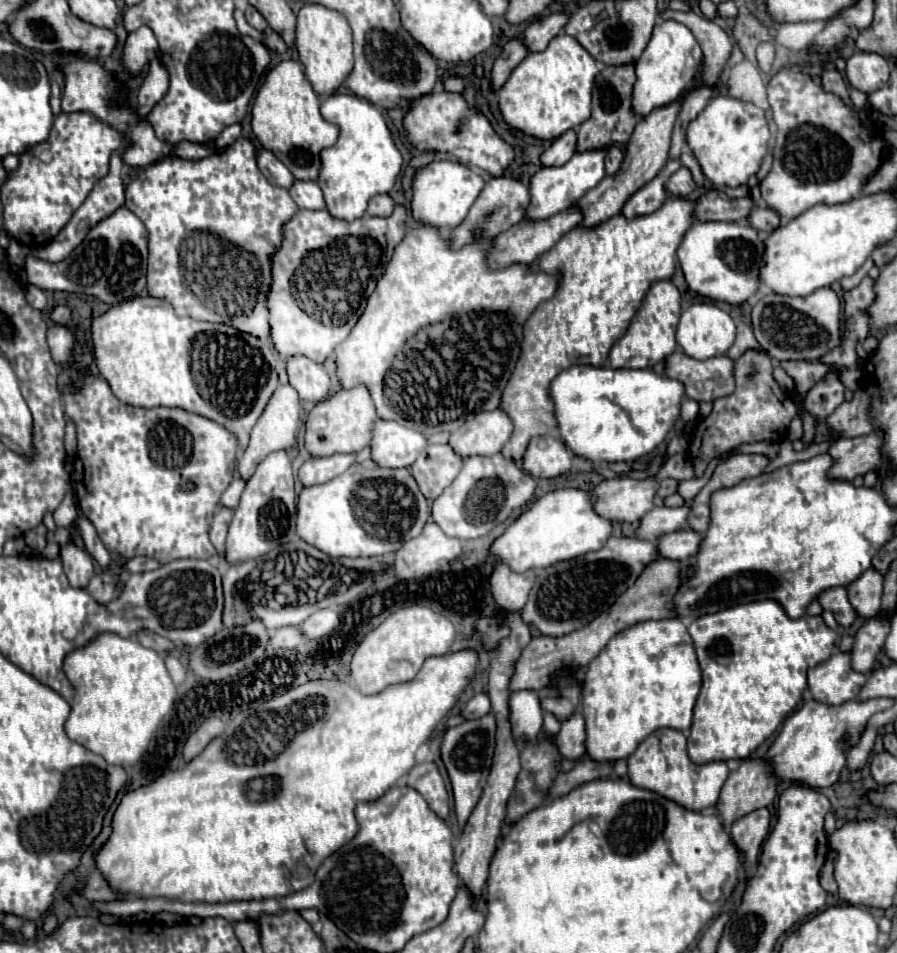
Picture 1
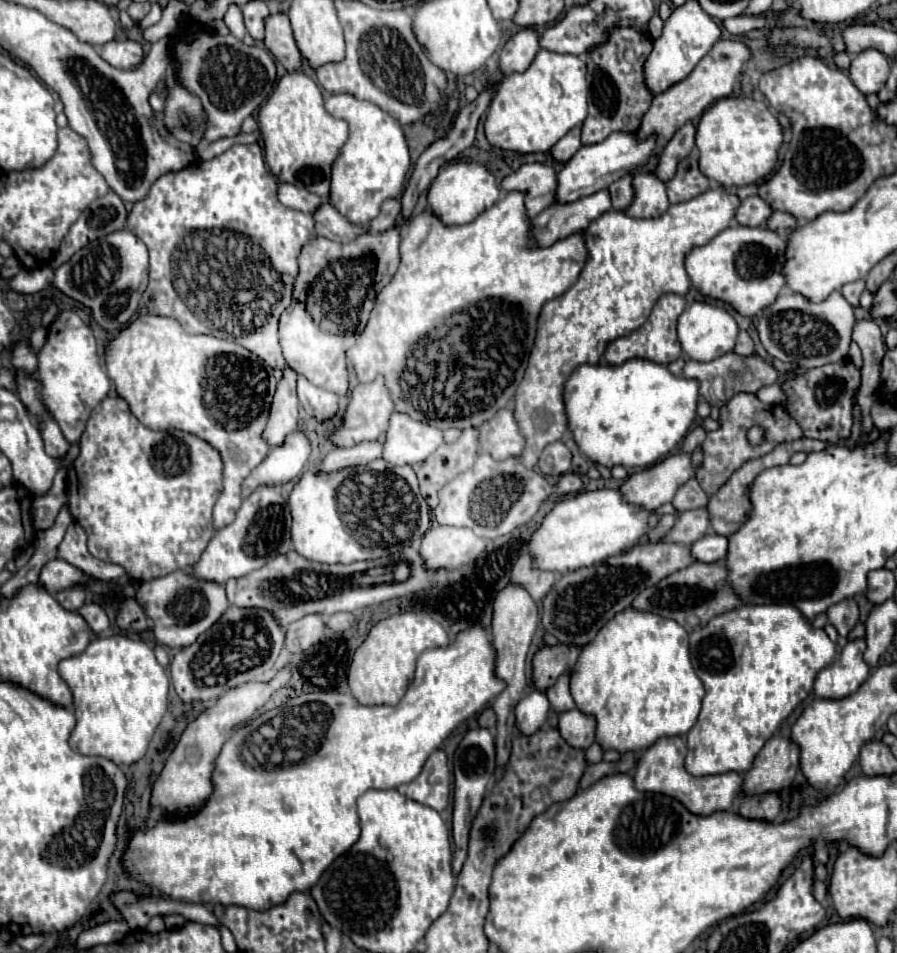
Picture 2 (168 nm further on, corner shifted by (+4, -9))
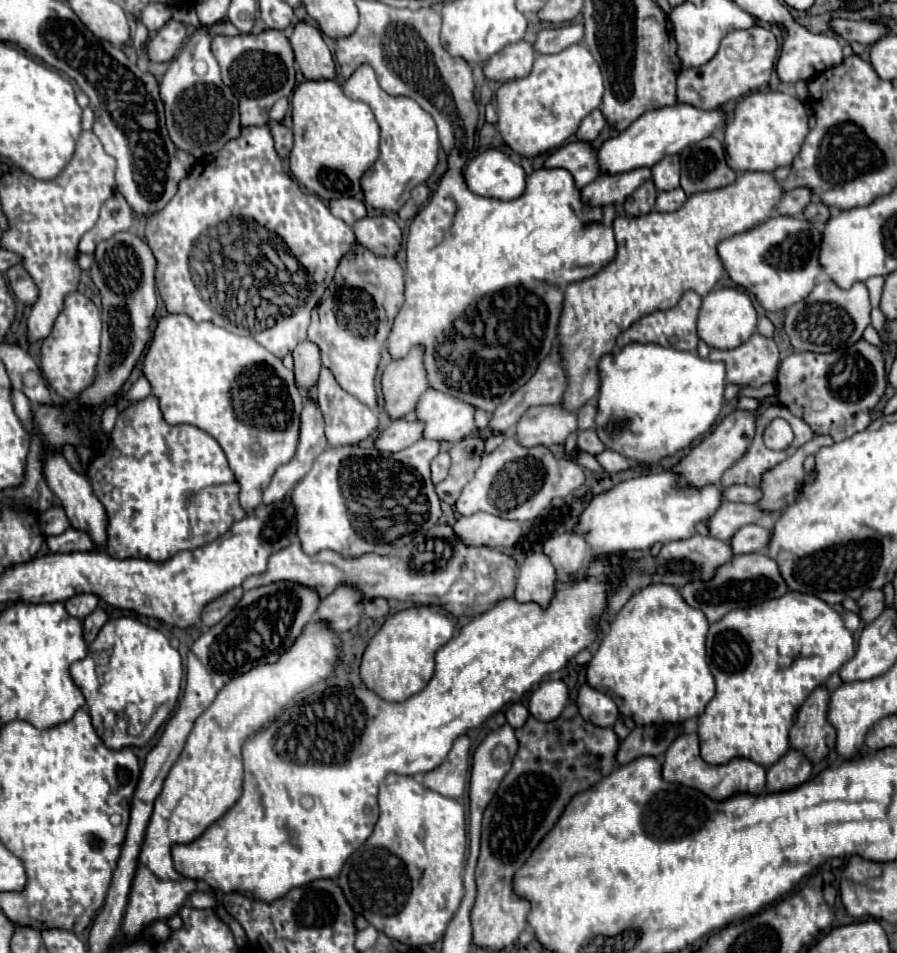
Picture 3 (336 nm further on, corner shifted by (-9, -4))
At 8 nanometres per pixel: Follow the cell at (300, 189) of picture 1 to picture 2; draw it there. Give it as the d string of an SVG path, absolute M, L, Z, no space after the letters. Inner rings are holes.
M326 200L322 202L322 206L318 206L318 210L314 210L312 216L314 216L314 230L316 230L316 234L326 236L330 240L338 240L338 242L350 242L358 234L370 230L368 226L352 226Z

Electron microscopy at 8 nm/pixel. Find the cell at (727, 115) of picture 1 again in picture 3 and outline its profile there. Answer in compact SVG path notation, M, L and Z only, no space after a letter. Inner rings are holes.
M779 91L751 93L737 103L735 113L725 127L727 165L733 171L775 171L795 159L807 133L809 117L805 105L797 97Z

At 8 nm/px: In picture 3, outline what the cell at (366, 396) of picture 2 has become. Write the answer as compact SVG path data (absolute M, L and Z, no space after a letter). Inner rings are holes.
M413 347L405 357L393 359L381 377L387 411L393 419L405 417L415 409L419 397L427 391L427 371L423 365L423 347Z

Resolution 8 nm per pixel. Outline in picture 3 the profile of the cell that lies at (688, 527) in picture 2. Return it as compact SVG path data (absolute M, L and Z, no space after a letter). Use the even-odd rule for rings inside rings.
M723 503L719 507L719 511L711 517L709 531L715 539L729 541L743 525L757 523L765 515L773 517L773 515L779 515L779 513L761 511L757 505L747 505L747 503Z

